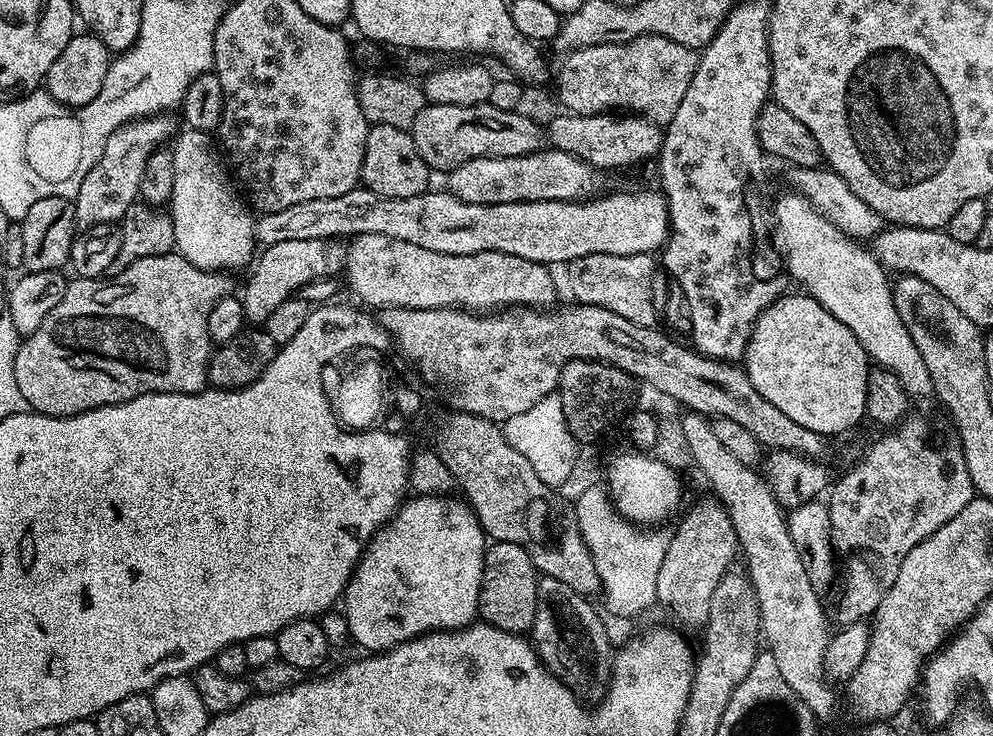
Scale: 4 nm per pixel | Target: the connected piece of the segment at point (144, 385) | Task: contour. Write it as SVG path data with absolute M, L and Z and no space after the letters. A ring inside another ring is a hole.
M170 251L150 258L138 258L138 262L126 266L126 270L109 275L107 278L73 279L68 285L66 294L62 294L62 302L58 302L58 306L54 306L54 310L46 314L42 326L38 326L34 334L21 339L17 357L14 358L15 377L29 409L33 412L40 412L44 416L77 416L107 404L125 404L151 392L181 392L193 396L196 392L205 391L208 384L208 361L211 360L214 351L214 345L208 333L208 315L223 296L233 291L231 278L232 276L227 271L199 269L175 251Z

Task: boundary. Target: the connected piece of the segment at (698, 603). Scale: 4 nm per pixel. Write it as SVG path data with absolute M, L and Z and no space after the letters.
M700 500L680 520L680 525L668 538L666 546L666 558L662 558L662 566L658 569L658 590L656 599L659 607L664 607L680 624L707 625L710 614L710 602L714 598L714 590L718 590L718 582L724 577L725 572L733 567L732 559L738 556L738 543L735 528L727 509L720 500Z

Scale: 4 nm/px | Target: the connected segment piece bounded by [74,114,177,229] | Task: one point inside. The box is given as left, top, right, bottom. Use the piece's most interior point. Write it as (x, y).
(113, 184)

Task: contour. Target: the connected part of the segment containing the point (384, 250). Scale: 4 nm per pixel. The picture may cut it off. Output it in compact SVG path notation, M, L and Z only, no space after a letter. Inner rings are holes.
M362 234L355 237L347 245L344 258L344 272L348 276L348 284L356 291L356 296L360 300L365 300L368 304L373 304L376 310L383 308L462 308L477 314L492 314L497 310L511 310L517 306L521 308L539 308L541 310L552 306L556 300L556 284L552 281L552 276L547 267L538 262L530 262L526 258L514 258L514 254L502 254L501 252L483 252L482 254L438 254L434 250L422 250L422 246L414 246L410 242L401 240L391 240L382 234Z

